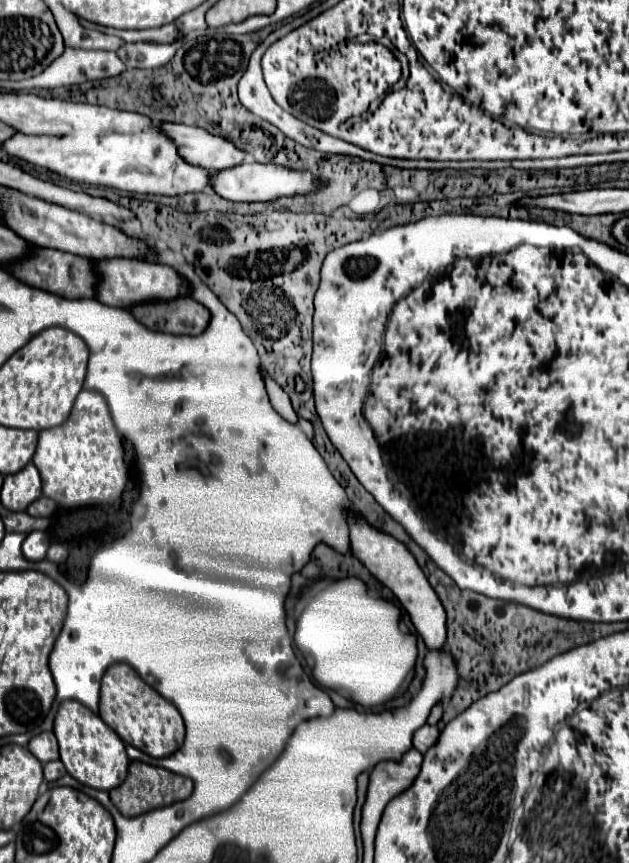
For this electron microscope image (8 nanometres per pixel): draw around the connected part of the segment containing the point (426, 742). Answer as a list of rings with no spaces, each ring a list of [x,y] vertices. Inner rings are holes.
[[[425,725],[425,727],[421,727],[421,729],[415,733],[415,737],[413,737],[413,747],[415,747],[417,751],[425,753],[425,751],[437,741],[437,737],[439,737],[437,727],[435,727],[435,725]]]

